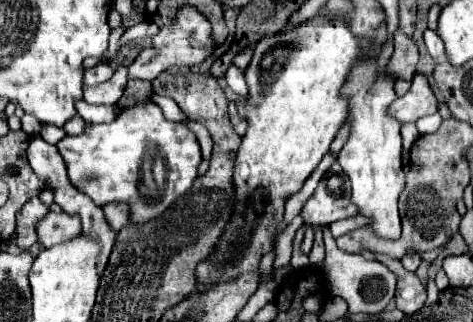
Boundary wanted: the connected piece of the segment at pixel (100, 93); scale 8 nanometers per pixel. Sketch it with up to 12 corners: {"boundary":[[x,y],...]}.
{"boundary":[[119,67],[105,83],[83,87],[83,99],[113,105],[127,85],[127,69]]}

